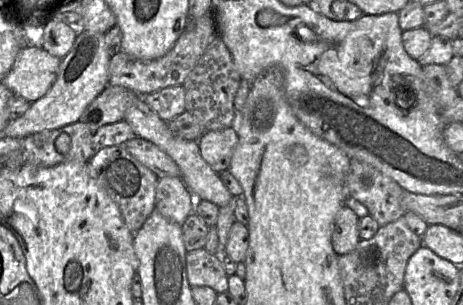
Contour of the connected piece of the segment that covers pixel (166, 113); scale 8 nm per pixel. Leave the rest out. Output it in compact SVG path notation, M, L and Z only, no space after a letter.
M183 85L170 86L145 95L145 101L165 121L171 121L186 111Z

